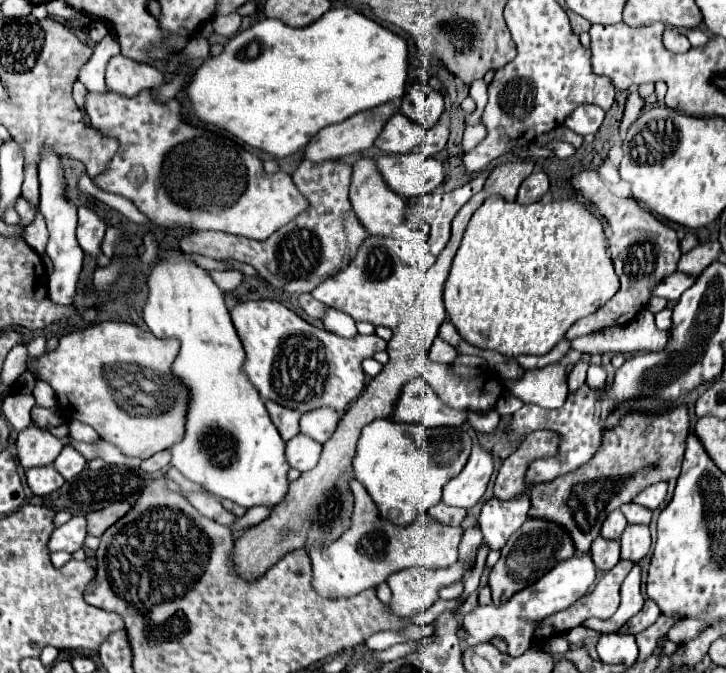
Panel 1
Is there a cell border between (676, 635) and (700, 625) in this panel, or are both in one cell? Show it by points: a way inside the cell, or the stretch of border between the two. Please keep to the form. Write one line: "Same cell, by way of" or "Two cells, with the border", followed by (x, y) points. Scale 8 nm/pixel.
Same cell, by way of (688, 629)

